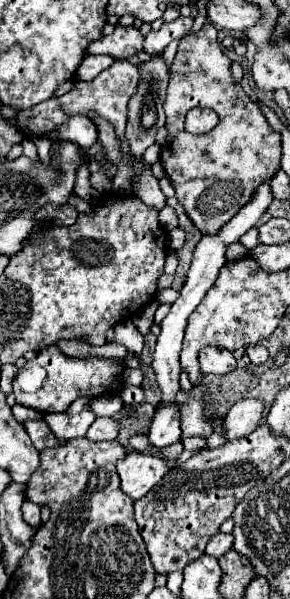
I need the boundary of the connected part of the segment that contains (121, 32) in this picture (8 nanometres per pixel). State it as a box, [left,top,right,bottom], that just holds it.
[90,25,144,59]

